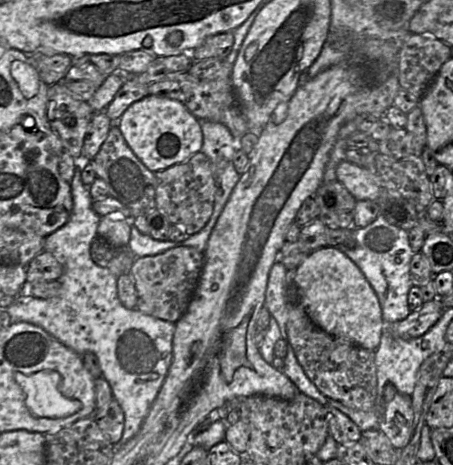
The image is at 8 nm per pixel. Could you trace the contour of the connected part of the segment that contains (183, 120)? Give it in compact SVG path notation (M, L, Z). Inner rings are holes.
M148 95L131 104L113 124L118 125L130 149L153 173L186 161L203 145L199 119L183 103L167 97Z

